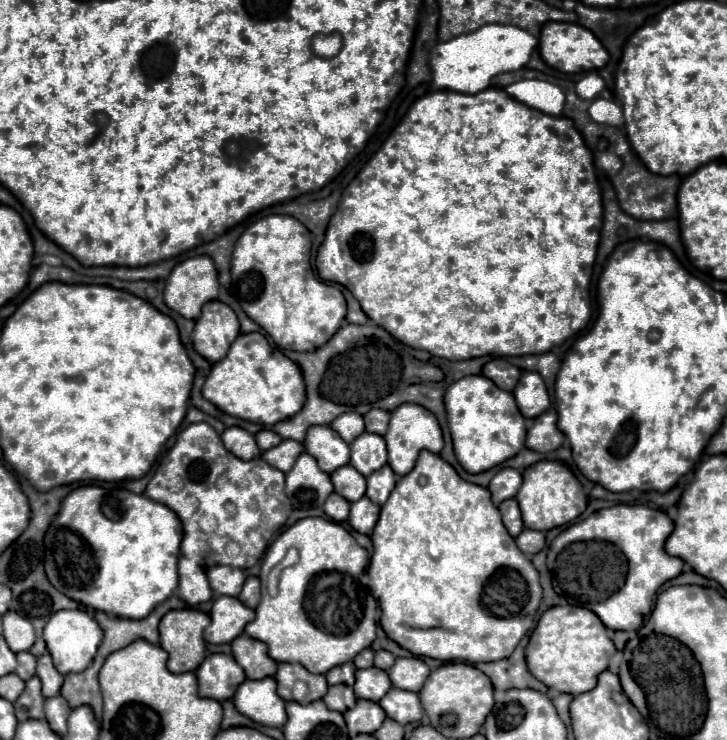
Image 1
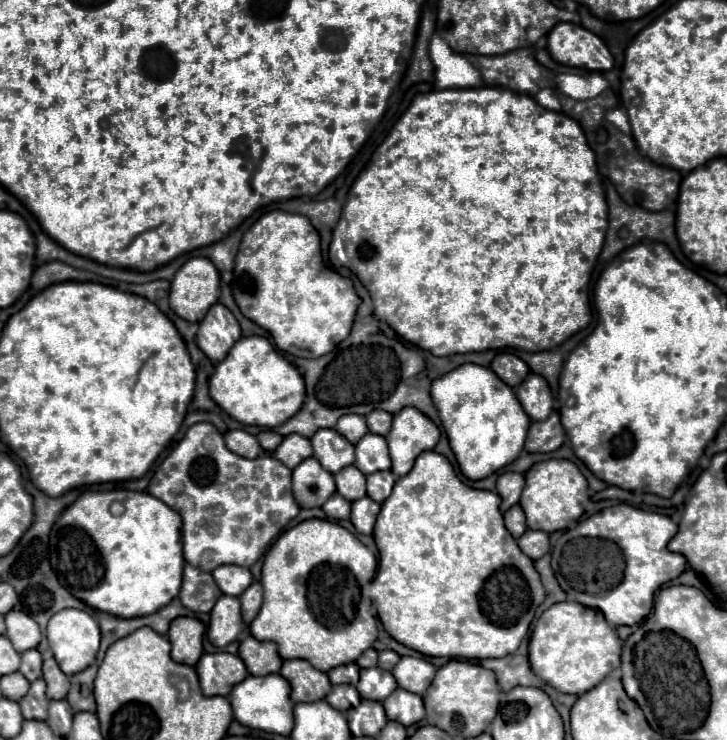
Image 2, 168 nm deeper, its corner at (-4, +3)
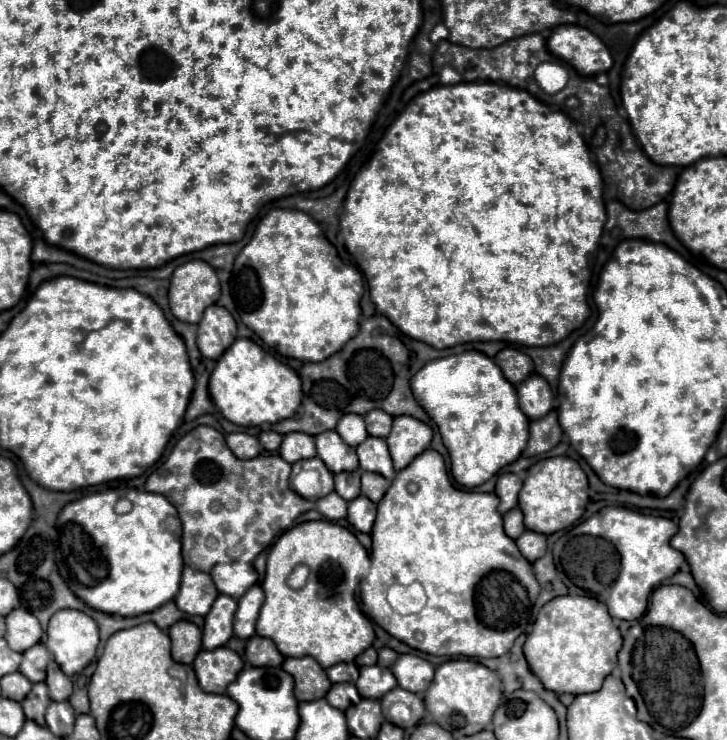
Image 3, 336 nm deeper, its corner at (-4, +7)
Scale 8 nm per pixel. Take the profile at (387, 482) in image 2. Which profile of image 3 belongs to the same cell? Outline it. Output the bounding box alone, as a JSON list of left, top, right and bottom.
[362,473,390,503]

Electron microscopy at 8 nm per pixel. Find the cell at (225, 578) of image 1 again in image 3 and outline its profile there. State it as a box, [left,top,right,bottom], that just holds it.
[210,561,258,599]

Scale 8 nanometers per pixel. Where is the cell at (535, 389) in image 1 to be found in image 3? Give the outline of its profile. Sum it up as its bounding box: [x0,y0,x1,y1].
[518,375,552,417]

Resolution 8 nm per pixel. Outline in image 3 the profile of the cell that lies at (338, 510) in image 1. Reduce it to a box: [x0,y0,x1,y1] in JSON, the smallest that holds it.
[316,493,348,521]

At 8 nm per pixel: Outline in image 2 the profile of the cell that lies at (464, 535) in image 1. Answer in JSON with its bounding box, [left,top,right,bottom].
[355,451,544,659]

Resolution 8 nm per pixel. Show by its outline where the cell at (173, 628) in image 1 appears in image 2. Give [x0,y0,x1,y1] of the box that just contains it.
[168,617,206,665]

